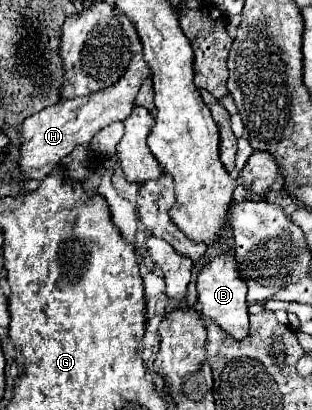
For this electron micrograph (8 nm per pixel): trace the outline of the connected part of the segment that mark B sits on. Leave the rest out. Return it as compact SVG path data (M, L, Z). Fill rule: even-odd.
M221 253L213 259L207 259L197 277L197 291L199 291L201 313L205 317L215 319L219 327L225 329L229 335L233 335L235 339L243 339L249 333L249 313L247 313L247 301L245 301L247 285L241 279L239 263L235 259L237 257L233 253Z

